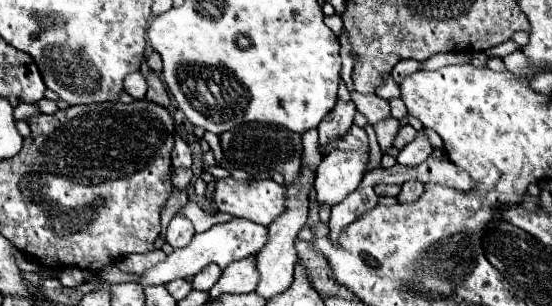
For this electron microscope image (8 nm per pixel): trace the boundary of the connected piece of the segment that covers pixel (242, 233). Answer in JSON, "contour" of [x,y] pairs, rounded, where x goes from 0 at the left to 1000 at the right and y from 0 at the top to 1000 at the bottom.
{"contour":[[[422,712],[408,732],[382,739],[375,758],[353,765],[350,791],[339,810],[313,817],[313,830],[306,830],[299,856],[270,876],[259,895],[259,922],[252,922],[252,928],[259,941],[266,941],[266,935],[281,935],[281,928],[303,928],[317,908],[350,908],[364,876],[371,876],[382,856],[393,863],[397,876],[408,876],[411,863],[418,863],[426,850],[466,830],[480,797],[484,797],[484,739],[462,732],[462,725],[444,719],[444,712]]]}

